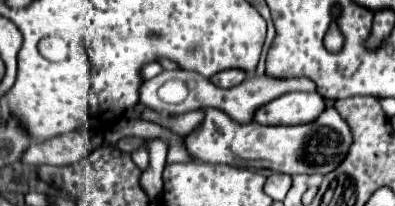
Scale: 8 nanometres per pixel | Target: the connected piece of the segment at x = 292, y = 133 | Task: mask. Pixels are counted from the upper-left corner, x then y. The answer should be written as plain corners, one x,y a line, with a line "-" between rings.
208,109
204,123
194,129
190,135
182,137
182,143
192,161
202,163
224,163
230,167
244,167
244,169
270,169
276,173
288,175
312,175
320,173
326,175
340,165
346,157
352,135
346,121
338,115
336,109
324,109
324,113
308,123
296,127
266,127
258,123
238,123
232,121
220,109

